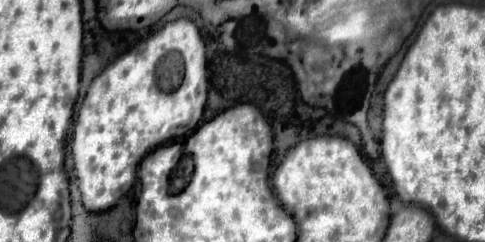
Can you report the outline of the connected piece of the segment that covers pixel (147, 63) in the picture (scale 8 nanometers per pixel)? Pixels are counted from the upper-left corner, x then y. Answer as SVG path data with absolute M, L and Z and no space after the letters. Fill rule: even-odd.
M176 20L176 22L170 22L170 24L166 24L162 30L158 30L158 32L154 32L152 36L148 36L146 40L142 40L138 46L134 46L130 52L126 52L124 56L120 56L120 58L116 58L108 68L104 68L94 80L92 80L92 84L90 84L90 88L88 88L88 94L86 94L86 98L84 98L84 106L80 108L80 114L78 114L78 122L76 122L76 128L74 128L74 136L72 136L72 156L74 156L74 172L76 172L76 176L78 176L78 188L80 188L80 194L82 194L82 204L84 204L84 208L88 210L88 212L106 212L106 210L110 210L110 208L114 208L116 206L116 202L134 186L134 180L136 180L136 170L138 170L138 166L140 166L140 162L144 160L144 156L146 154L150 154L152 150L156 150L158 146L166 146L166 144L172 144L172 142L178 142L178 140L186 140L194 130L196 130L196 126L200 124L200 120L202 120L202 114L204 114L204 108L206 108L206 100L208 100L208 78L206 78L206 46L204 46L204 42L202 42L202 38L200 38L200 34L198 34L198 28L190 22L190 20ZM168 52L180 52L182 54L182 58L184 58L184 68L186 68L186 72L184 72L184 82L182 82L182 86L174 92L174 94L164 94L160 88L158 88L158 84L156 84L156 74L154 74L154 68L156 68L156 64L160 62L160 58L162 56L166 56Z

